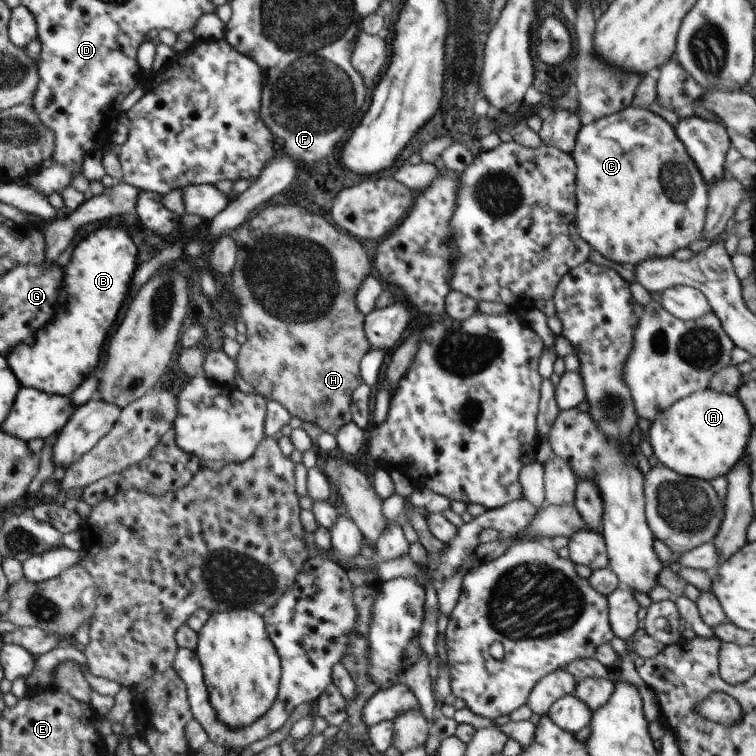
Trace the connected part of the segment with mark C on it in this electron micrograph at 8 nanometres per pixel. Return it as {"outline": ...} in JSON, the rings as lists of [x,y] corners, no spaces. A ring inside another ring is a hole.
{"outline":[[[628,107],[610,116],[600,118],[588,125],[582,125],[578,131],[572,158],[577,166],[576,173],[576,224],[579,235],[591,246],[591,250],[600,252],[607,260],[622,264],[624,267],[634,268],[640,262],[651,258],[672,257],[677,250],[689,247],[693,242],[700,239],[704,232],[706,212],[709,204],[709,185],[700,176],[700,170],[692,162],[690,154],[686,152],[684,144],[680,142],[675,133],[675,127],[670,125],[660,115],[653,113],[650,109]]]}

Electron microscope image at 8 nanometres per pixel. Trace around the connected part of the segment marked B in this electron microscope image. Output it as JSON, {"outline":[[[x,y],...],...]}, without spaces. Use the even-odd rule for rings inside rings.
{"outline":[[[102,226],[78,242],[64,268],[64,286],[68,294],[66,310],[60,310],[56,320],[52,318],[46,322],[28,344],[18,344],[8,352],[7,360],[22,386],[70,396],[98,368],[108,334],[114,332],[120,306],[128,296],[136,262],[138,248],[120,226]]]}

